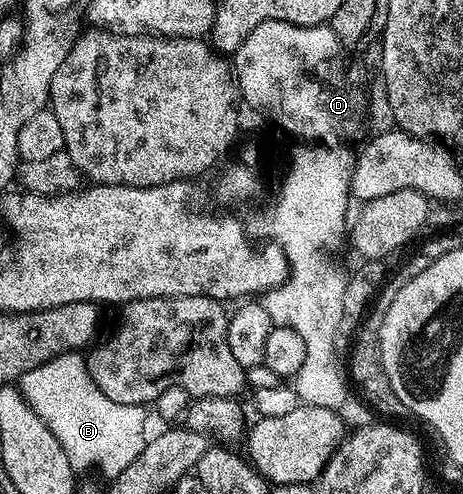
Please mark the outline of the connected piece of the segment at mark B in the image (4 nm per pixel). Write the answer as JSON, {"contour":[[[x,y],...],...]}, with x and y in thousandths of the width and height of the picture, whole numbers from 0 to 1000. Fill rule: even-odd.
{"contour":[[[166,711],[114,721],[104,733],[60,749],[43,763],[48,802],[78,838],[121,879],[138,903],[151,941],[164,951],[214,947],[229,968],[257,964],[311,911],[320,889],[315,832],[302,818],[246,814],[199,773],[186,731]]]}

